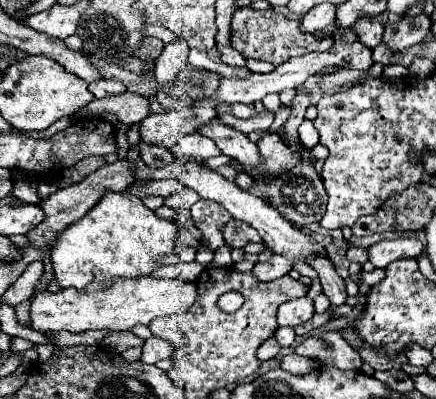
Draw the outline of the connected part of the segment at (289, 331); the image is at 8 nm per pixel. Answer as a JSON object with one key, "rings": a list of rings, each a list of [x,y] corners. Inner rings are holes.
{"rings":[[[278,327],[274,337],[276,337],[280,347],[290,347],[294,343],[294,339],[296,339],[296,333],[294,333],[292,327]]]}

